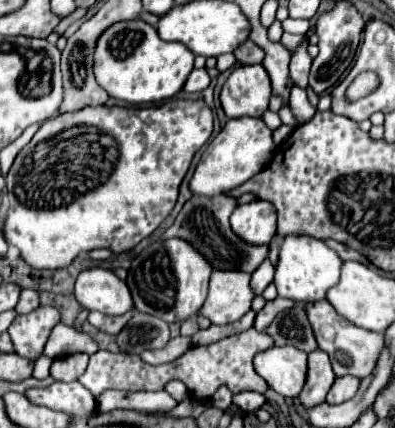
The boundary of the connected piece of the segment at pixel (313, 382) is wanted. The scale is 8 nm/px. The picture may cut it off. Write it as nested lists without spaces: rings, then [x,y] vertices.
[[[315,349],[309,353],[309,371],[307,371],[307,383],[299,395],[299,401],[305,407],[313,407],[317,403],[325,401],[325,395],[329,387],[335,381],[335,373],[329,361],[329,355],[323,349]]]

